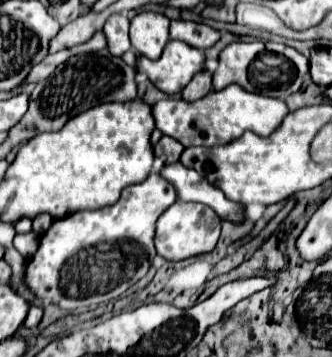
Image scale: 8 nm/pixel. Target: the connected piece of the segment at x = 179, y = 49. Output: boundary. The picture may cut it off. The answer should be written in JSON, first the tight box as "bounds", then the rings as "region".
{"bounds":[138,41,206,95],"region":[[[170,41],[158,61],[150,61],[146,57],[138,57],[138,71],[144,71],[148,79],[166,95],[176,95],[182,91],[182,87],[196,75],[196,71],[204,71],[206,67],[206,55],[204,51],[196,51],[194,47],[184,45],[182,41]]]}

